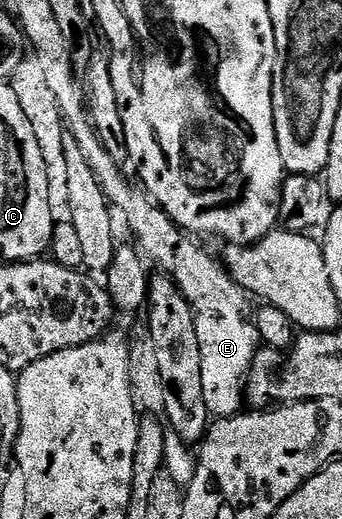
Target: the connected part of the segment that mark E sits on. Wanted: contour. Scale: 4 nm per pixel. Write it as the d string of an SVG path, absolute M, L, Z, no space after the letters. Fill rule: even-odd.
M199 313L195 316L195 328L197 329L197 341L201 345L203 352L201 353L201 389L205 389L205 405L207 406L208 412L212 416L220 419L227 419L231 415L238 415L244 410L245 407L245 380L251 369L251 362L255 360L256 351L260 350L261 340L259 332L256 330L256 324L249 321L249 323L238 323L240 320L235 317L227 317L222 321L215 321L219 323L211 323L212 316L207 313Z

